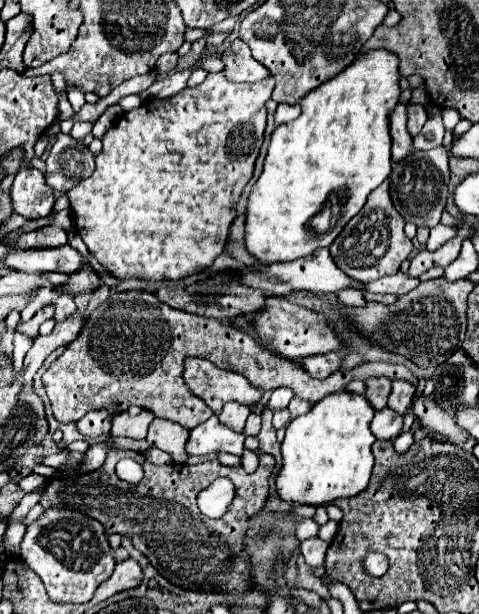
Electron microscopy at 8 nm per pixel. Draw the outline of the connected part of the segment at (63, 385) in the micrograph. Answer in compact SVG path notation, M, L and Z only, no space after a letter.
M113 292L107 302L89 314L79 336L49 364L41 382L51 400L53 416L61 424L77 422L91 410L105 408L119 414L136 405L151 410L157 418L193 430L214 414L199 396L189 392L183 380L185 358L205 358L217 368L243 374L249 384L265 392L287 386L311 404L343 390L353 378L365 382L375 376L385 376L389 380L407 380L417 388L417 378L407 366L385 362L367 362L353 370L335 372L325 380L311 378L297 362L273 356L273 352L261 348L253 336L241 332L241 328L229 322L175 310L149 292Z

